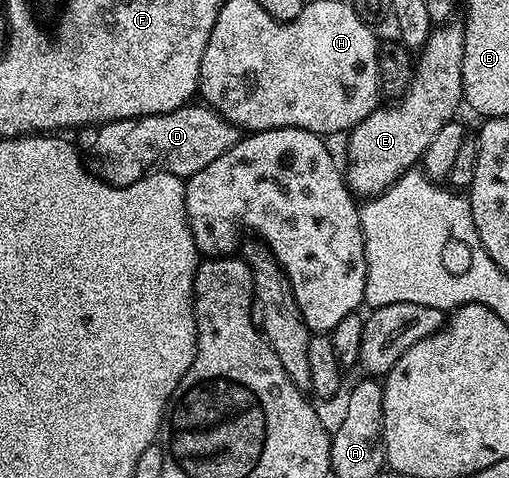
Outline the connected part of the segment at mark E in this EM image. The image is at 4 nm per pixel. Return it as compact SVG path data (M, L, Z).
M448 22L442 26L436 27L427 41L424 42L423 47L418 49L417 59L413 64L413 75L411 77L411 87L407 89L404 96L397 102L388 103L386 106L377 106L373 111L369 113L355 128L351 129L347 137L347 157L345 159L345 179L347 181L348 188L352 193L359 198L374 198L379 195L380 192L384 192L393 182L397 182L397 178L401 178L403 173L414 169L416 165L422 161L425 150L429 146L429 142L433 142L433 138L437 134L437 130L441 130L441 126L445 126L451 120L456 119L459 104L464 103L463 99L463 47L465 46L465 38L463 37L463 25L459 22Z

